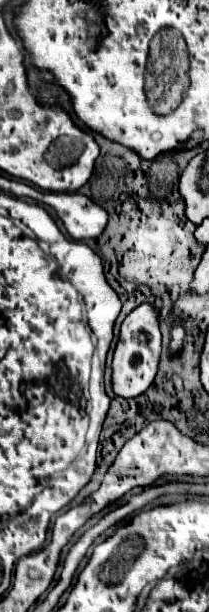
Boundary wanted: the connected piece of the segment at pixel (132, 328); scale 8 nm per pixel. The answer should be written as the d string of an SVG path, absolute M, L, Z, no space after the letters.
M144 303L136 307L122 323L120 339L112 359L112 391L118 397L134 399L140 397L154 381L160 361L160 329L158 329L158 311L156 307Z

